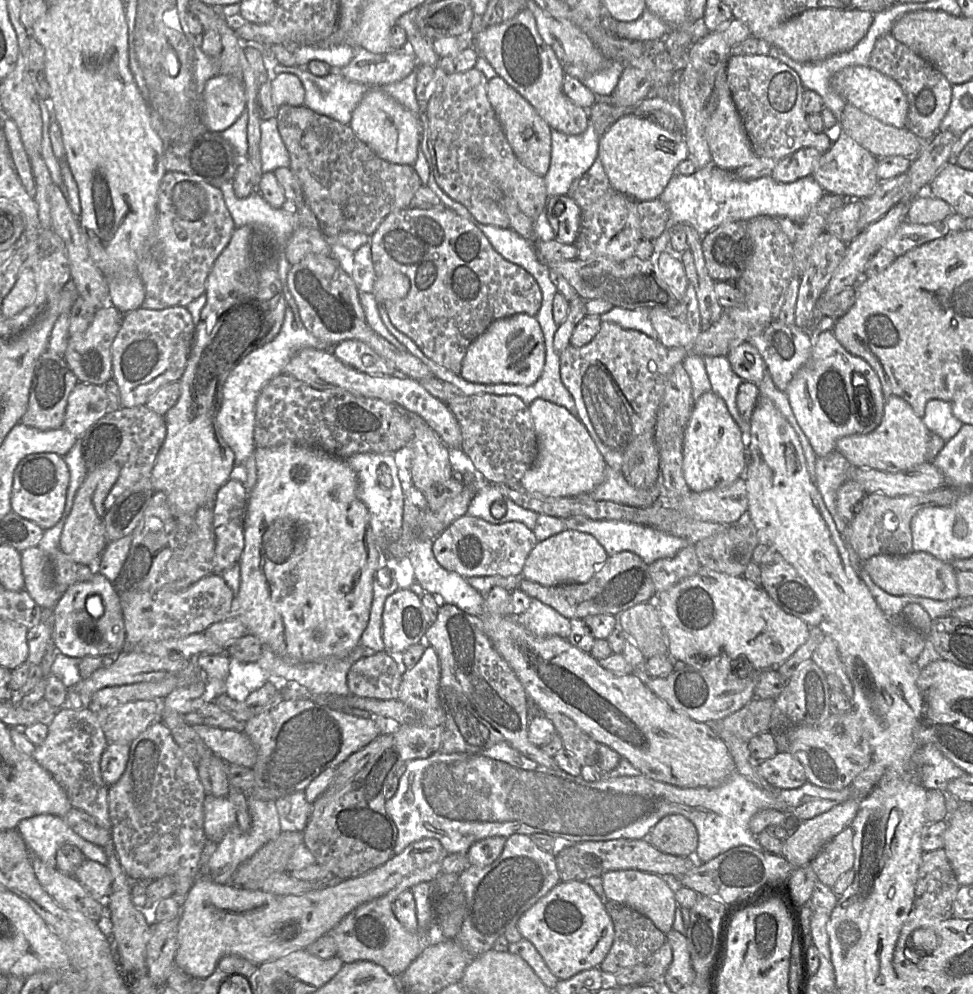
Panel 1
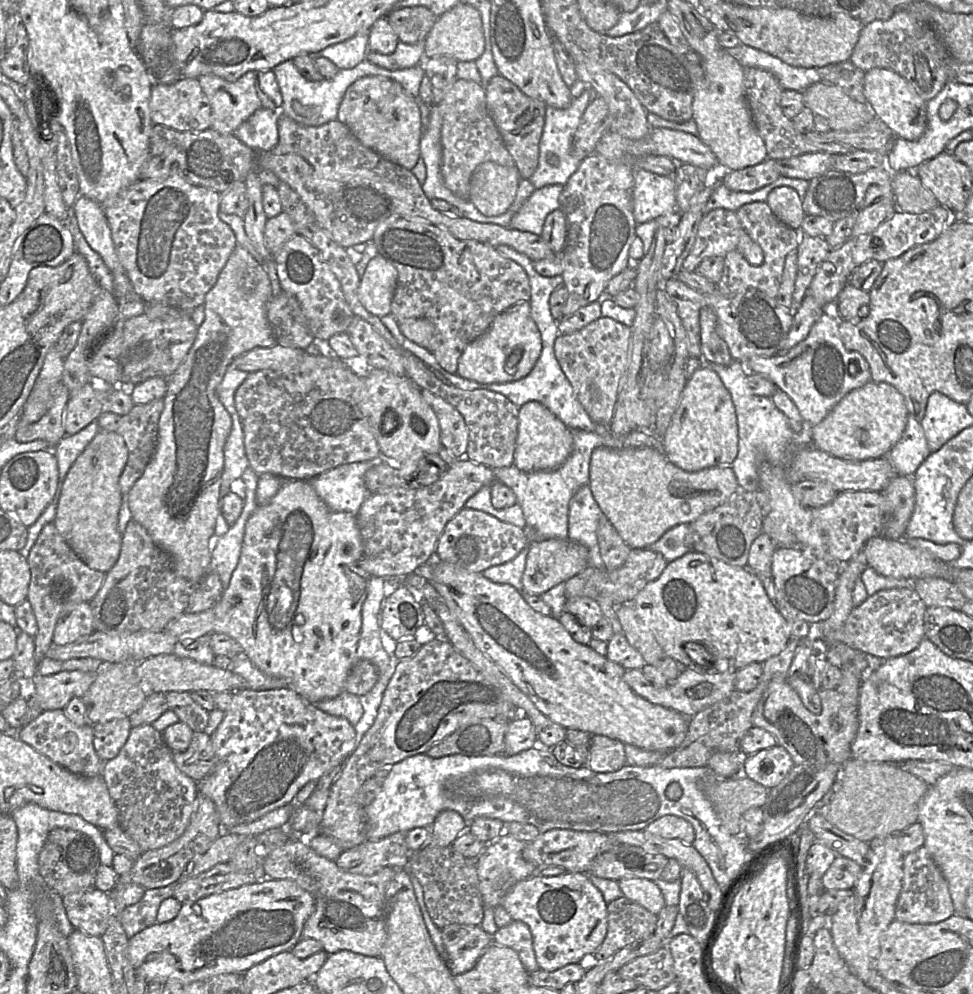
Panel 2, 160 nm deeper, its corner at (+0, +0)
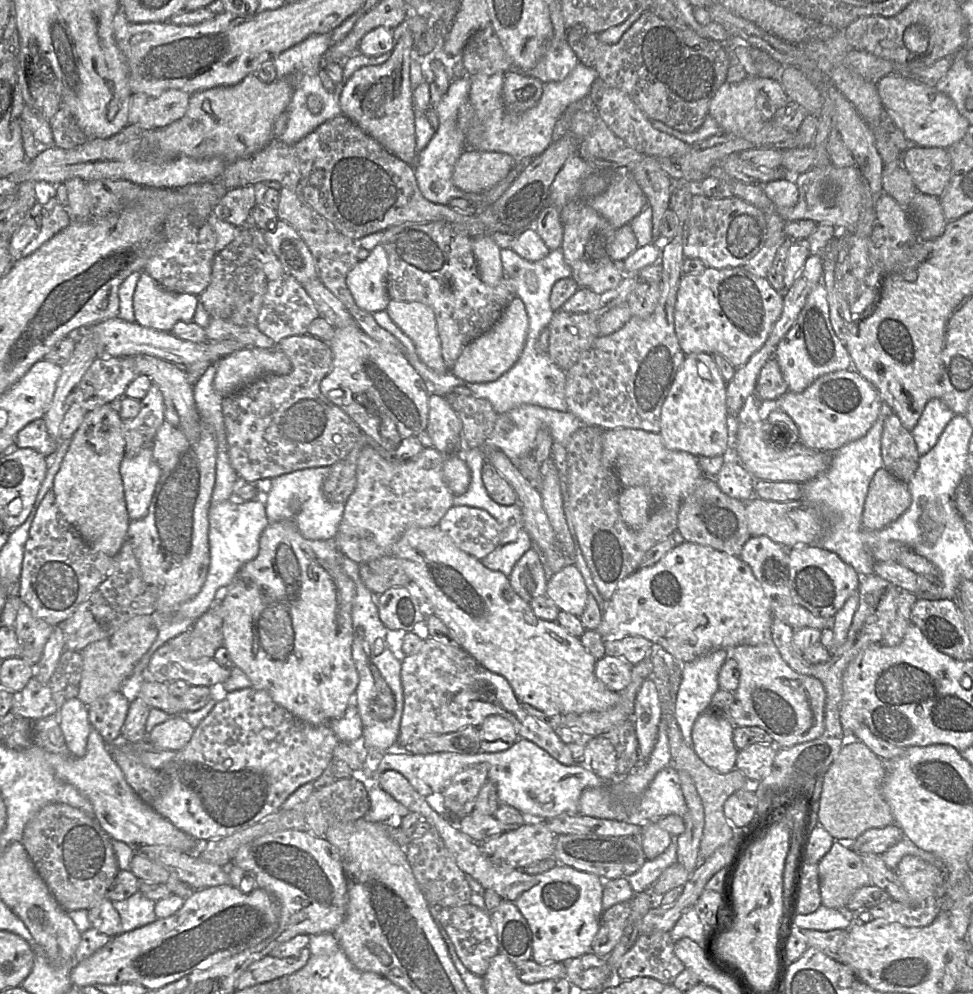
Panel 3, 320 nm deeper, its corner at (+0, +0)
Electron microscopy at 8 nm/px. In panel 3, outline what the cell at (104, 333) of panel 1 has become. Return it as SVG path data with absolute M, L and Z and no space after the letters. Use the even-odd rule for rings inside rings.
M140 354L133 358L138 373L148 376L162 392L165 420L178 428L189 441L198 440L201 434L201 421L193 397L194 385L189 383L185 368L152 355Z

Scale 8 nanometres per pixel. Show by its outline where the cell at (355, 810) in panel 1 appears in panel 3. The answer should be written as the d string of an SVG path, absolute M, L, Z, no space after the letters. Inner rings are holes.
M433 637L424 640L421 649L402 657L401 681L404 711L396 745L404 747L430 736L456 732L467 726L479 727L491 715L508 719L519 738L535 743L565 766L575 765L571 751L546 723L529 715L509 682L489 671L462 647L453 647Z

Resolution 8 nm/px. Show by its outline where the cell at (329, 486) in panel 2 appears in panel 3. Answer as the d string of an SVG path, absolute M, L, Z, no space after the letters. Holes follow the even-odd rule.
M329 466L306 468L282 474L271 480L271 488L265 503L265 512L269 523L289 520L298 528L301 535L310 540L334 539L344 513L344 503L333 503L325 499L323 483L328 476ZM292 499L300 500L300 509L292 511Z

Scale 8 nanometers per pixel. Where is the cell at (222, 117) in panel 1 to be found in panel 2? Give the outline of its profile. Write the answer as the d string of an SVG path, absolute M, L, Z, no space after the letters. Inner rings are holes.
M196 78L181 79L173 84L153 83L149 108L153 124L181 132L202 132L211 127L211 106Z

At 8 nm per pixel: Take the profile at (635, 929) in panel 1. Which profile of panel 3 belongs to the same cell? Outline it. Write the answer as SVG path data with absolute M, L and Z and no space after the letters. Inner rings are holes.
M630 900L615 904L603 912L599 931L592 944L594 955L600 958L610 955L623 936L630 913Z

